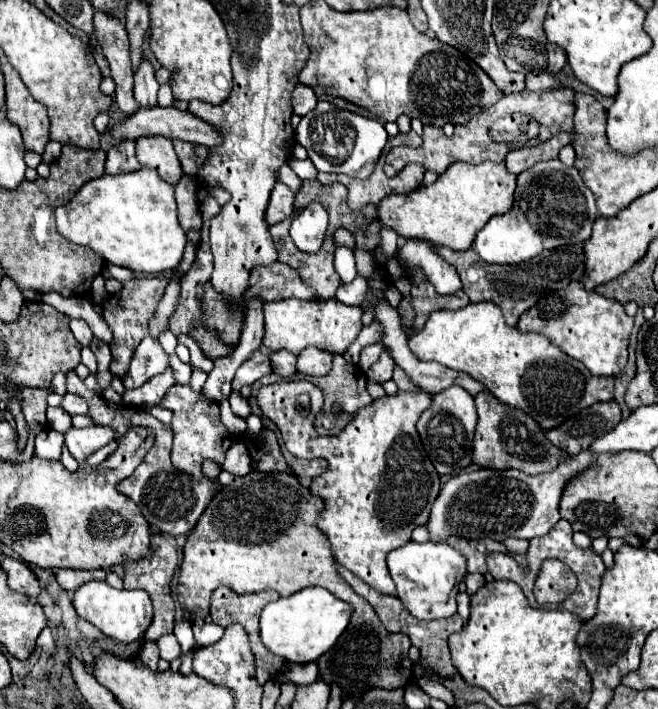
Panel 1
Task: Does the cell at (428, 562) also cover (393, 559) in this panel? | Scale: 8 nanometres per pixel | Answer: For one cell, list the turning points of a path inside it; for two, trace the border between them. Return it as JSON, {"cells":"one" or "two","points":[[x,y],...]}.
{"cells":"one","points":[[420,564]]}

